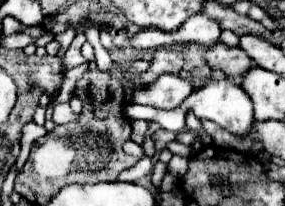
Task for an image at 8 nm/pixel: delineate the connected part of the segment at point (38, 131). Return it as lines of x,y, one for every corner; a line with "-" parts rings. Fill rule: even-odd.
29,122
29,124
25,126
23,136
21,136
21,154
19,154
19,158
17,158
17,170
21,170
23,164
25,164
25,160
29,158
31,146
33,146
39,138
43,138
45,134
47,134
47,130
45,130
43,126
37,126
37,124
33,124
33,122

